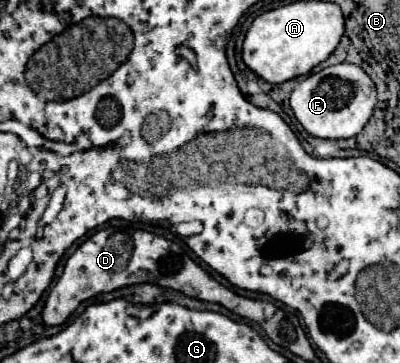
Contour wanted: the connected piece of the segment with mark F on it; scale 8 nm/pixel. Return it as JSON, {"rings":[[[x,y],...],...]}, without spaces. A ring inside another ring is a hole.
{"rings":[[[351,63],[331,65],[327,69],[311,73],[291,91],[291,109],[297,121],[309,135],[321,139],[355,137],[373,115],[375,103],[377,93],[373,81],[361,67]]]}

